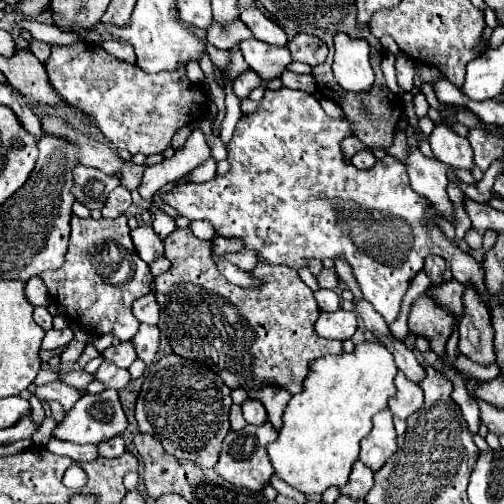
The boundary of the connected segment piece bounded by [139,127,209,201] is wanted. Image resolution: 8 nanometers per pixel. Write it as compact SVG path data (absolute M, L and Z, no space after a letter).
M195 127L195 131L191 133L191 137L187 139L187 143L185 143L183 149L175 151L173 157L163 159L161 163L151 165L145 171L143 181L139 185L141 197L147 199L147 201L153 201L153 197L157 195L157 191L161 191L167 183L179 181L185 175L189 175L207 157L209 157L207 139L205 139L203 131L199 127Z

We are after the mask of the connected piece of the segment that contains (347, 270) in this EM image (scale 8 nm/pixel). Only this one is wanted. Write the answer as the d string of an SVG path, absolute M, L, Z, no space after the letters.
M337 257L337 259L335 259L335 269L337 269L339 279L341 279L341 281L345 283L345 287L355 295L355 299L363 299L361 287L359 287L359 283L357 283L357 281L355 281L355 277L353 277L351 265L349 265L343 257Z

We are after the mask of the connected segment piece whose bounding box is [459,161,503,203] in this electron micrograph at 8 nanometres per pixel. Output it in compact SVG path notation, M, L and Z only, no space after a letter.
M495 161L487 171L485 171L485 177L477 183L477 185L465 185L465 183L459 183L459 189L471 197L473 201L477 203L489 203L493 199L493 183L497 179L497 175L503 171L503 161Z

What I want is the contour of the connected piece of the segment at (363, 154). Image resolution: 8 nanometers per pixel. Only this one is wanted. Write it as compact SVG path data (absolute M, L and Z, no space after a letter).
M359 151L359 153L355 153L353 155L353 159L351 159L351 163L357 167L357 169L371 169L373 165L375 165L375 157L373 157L373 153L371 151Z

